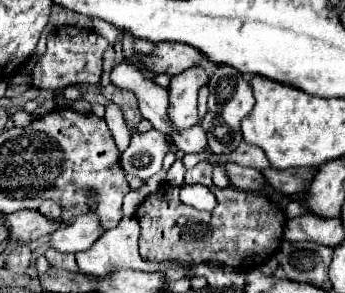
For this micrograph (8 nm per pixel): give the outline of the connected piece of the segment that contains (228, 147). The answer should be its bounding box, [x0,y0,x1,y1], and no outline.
[201,65,255,155]

